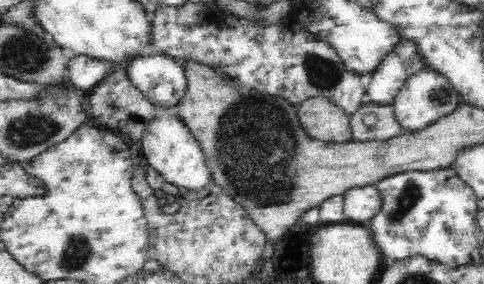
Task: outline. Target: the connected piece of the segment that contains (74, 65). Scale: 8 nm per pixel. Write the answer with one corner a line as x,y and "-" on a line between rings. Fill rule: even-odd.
74,55
67,64
69,85
92,90
112,68
112,61
88,55

